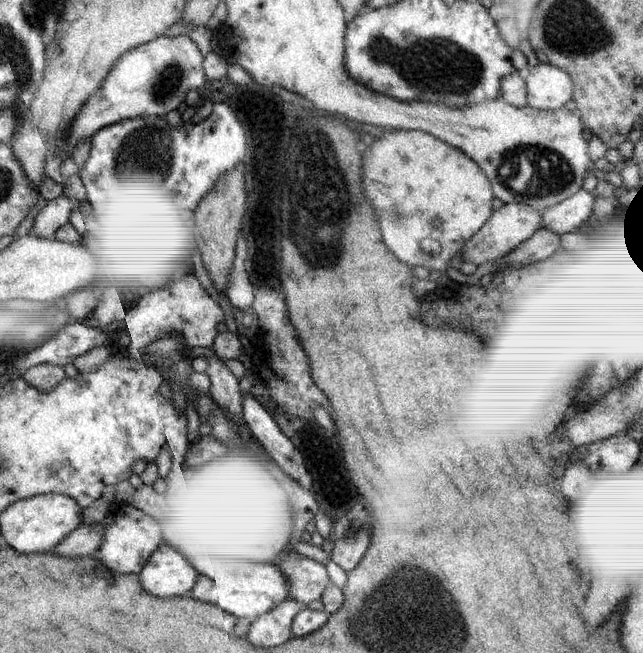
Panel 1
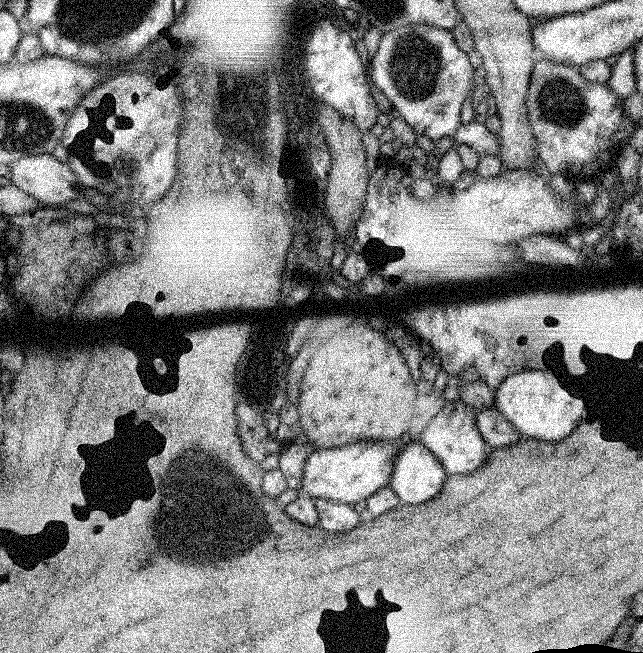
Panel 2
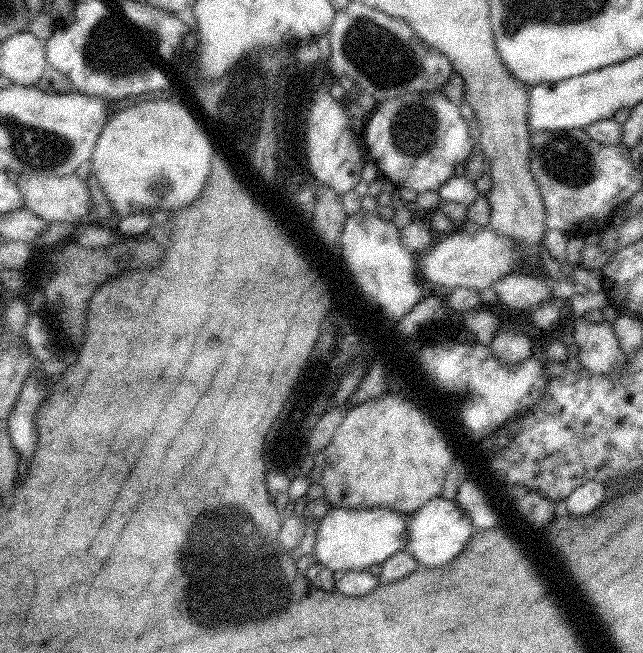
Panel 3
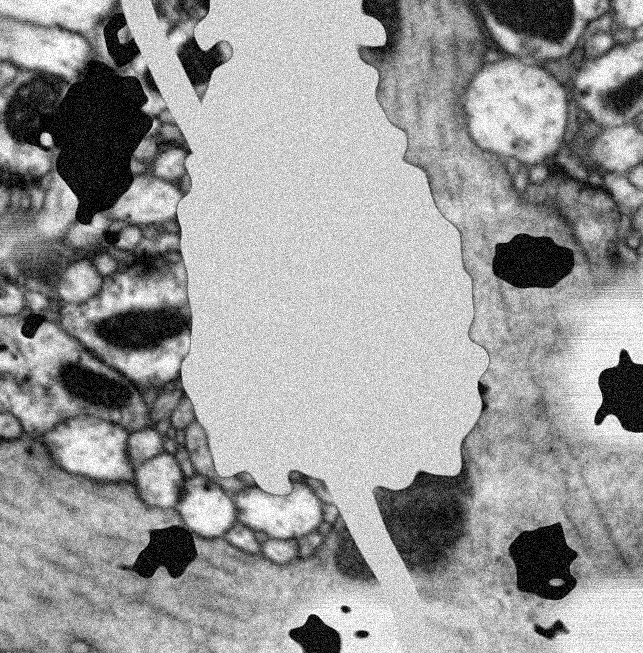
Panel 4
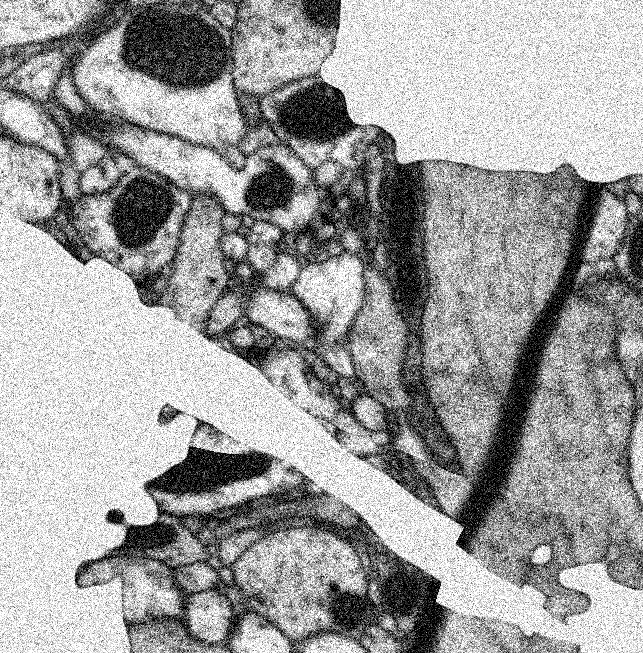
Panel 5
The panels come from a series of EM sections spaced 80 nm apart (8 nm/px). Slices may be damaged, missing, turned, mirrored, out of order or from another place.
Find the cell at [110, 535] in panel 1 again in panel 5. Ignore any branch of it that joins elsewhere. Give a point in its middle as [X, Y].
[207, 616]

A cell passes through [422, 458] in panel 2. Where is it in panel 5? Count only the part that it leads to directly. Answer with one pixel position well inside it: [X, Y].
[261, 647]

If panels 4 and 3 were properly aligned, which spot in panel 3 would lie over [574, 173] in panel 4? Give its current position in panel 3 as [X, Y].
[93, 221]

